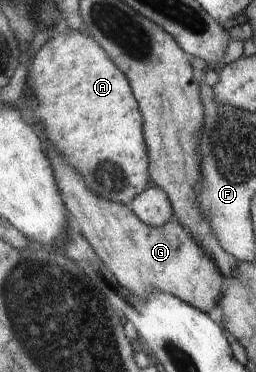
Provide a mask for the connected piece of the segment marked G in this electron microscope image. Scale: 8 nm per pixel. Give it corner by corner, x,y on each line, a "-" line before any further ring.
52,152
52,158
56,158
50,162
56,162
52,164
52,170
55,170
56,184
59,186
60,194
63,195
64,206
68,210
68,222
81,232
84,239
94,248
95,254
114,272
115,278
127,290
136,292
140,298
146,298
148,294
154,294
154,292
166,292
204,313
216,307
224,289
225,279
222,272
218,270
218,266
214,264
214,260
200,248
200,244
180,224
180,220
174,218
167,225
147,226
128,206
97,196
90,188
86,188
82,178
68,164
64,164
60,156
54,156
54,152

